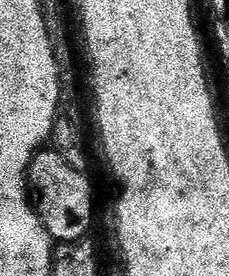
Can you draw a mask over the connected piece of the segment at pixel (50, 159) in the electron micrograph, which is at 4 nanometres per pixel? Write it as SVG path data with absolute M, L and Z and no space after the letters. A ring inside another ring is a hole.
M41 150L32 159L28 168L28 186L34 197L35 210L42 218L42 226L46 226L53 241L69 244L89 235L88 231L96 220L96 196L92 193L88 174L70 166L70 162L55 150Z

